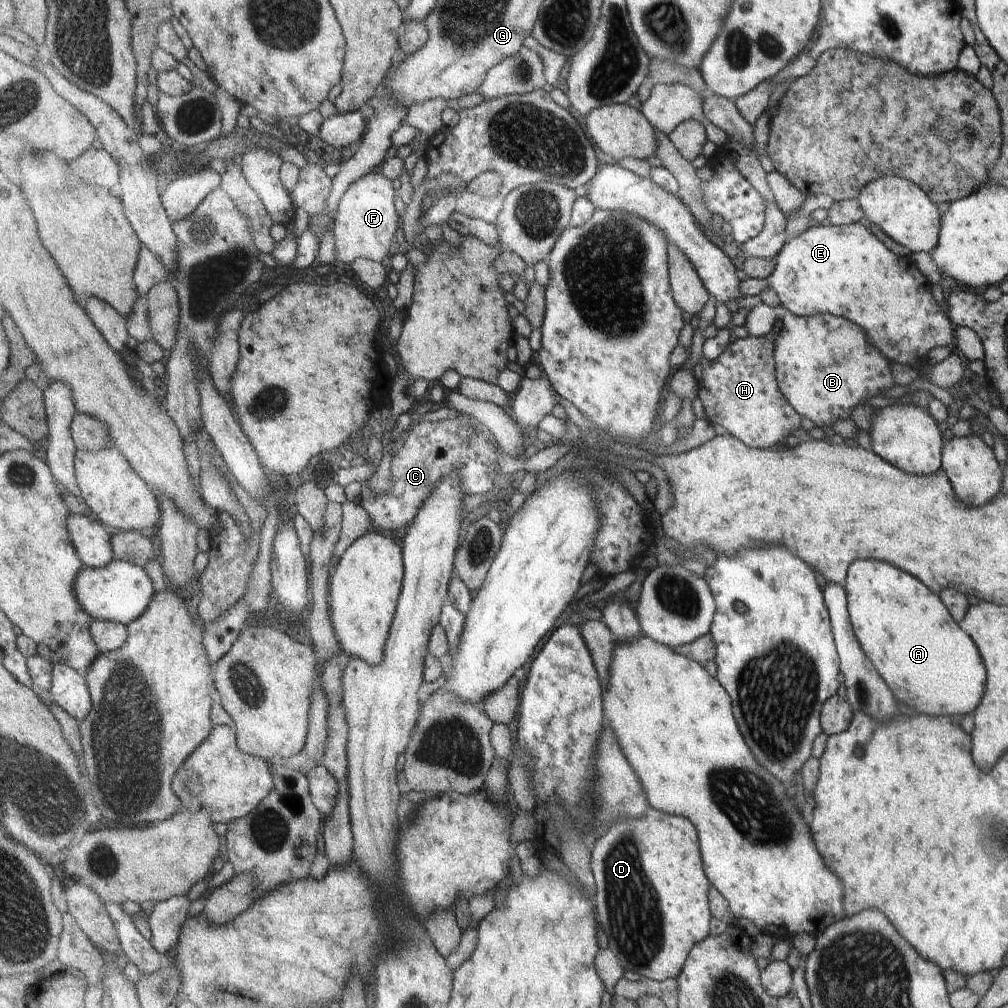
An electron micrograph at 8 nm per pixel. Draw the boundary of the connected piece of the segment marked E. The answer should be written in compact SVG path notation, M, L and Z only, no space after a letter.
M824 222L810 226L805 232L786 241L774 259L774 269L767 278L742 280L739 282L739 292L755 295L763 292L763 289L774 290L780 305L798 317L825 313L843 316L857 324L869 342L887 360L918 370L927 365L929 350L937 347L951 348L954 344L952 322L931 296L931 285L926 282L926 278L908 259L889 251L861 222L843 226Z

